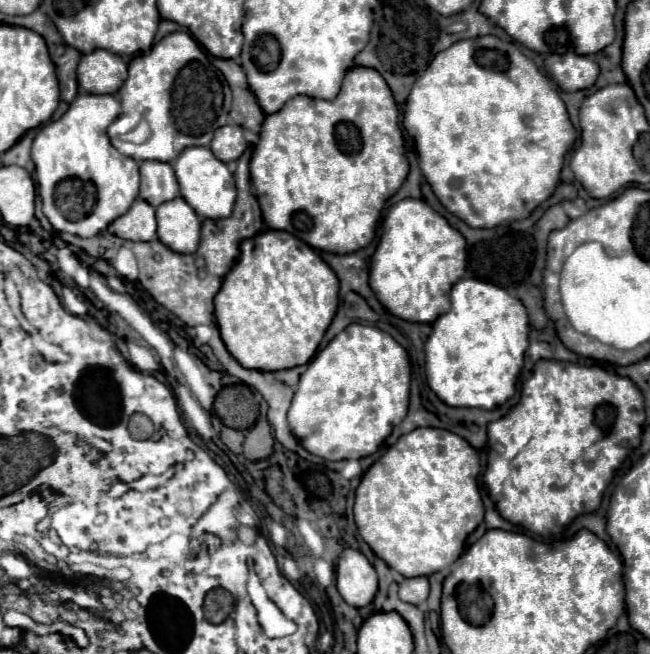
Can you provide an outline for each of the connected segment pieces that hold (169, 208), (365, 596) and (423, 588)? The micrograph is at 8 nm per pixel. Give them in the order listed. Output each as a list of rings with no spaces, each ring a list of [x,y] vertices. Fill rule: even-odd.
[[[181,196],[157,206],[157,236],[173,252],[193,254],[199,246],[199,228],[201,218]]]
[[[347,548],[337,564],[337,590],[349,606],[363,608],[377,592],[377,572],[359,552]]]
[[[417,576],[417,578],[405,578],[399,584],[399,598],[403,602],[421,606],[429,596],[429,582],[425,576]]]

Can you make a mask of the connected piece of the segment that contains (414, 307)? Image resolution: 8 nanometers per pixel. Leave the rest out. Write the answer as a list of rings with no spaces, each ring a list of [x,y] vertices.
[[[407,198],[407,200],[397,202],[395,206],[391,206],[389,212],[387,212],[387,216],[385,216],[385,220],[383,220],[383,236],[381,236],[379,246],[377,246],[377,250],[375,250],[375,254],[373,254],[370,262],[369,286],[371,290],[377,294],[377,300],[379,300],[393,316],[399,316],[399,318],[403,318],[403,320],[407,320],[407,322],[435,322],[441,314],[445,314],[445,312],[451,308],[449,290],[451,290],[451,286],[465,274],[465,258],[467,258],[467,256],[465,256],[465,238],[463,238],[455,228],[451,228],[449,222],[447,222],[443,216],[439,216],[435,210],[431,210],[431,206],[429,206],[425,200]]]

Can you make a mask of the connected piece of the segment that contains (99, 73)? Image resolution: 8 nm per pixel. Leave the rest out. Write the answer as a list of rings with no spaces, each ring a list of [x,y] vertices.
[[[107,50],[85,54],[77,66],[79,88],[89,94],[115,94],[127,78],[127,64]]]

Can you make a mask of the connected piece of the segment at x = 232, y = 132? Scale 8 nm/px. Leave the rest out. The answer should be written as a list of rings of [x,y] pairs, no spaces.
[[[237,124],[223,126],[215,130],[215,136],[211,140],[211,152],[221,158],[221,162],[231,162],[237,160],[247,148],[243,128]]]

